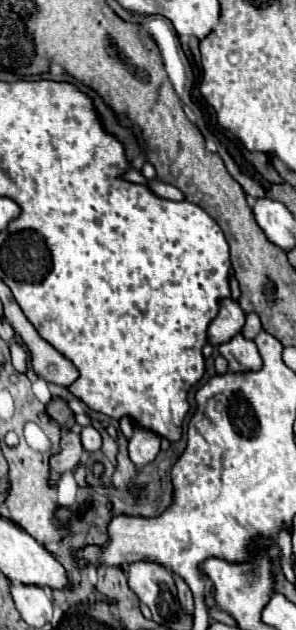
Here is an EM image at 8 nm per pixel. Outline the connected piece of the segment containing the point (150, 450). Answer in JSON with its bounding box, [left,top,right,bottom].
[129,426,161,468]

